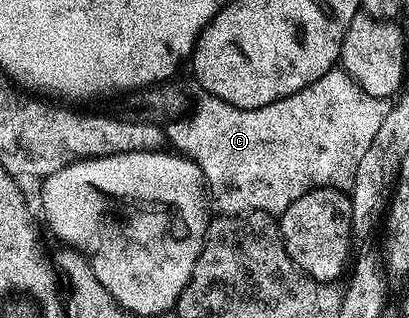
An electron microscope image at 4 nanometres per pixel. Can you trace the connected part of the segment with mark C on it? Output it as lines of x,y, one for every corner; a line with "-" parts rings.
336,67
321,75
317,83
309,83
309,87
285,99
277,99
256,109
238,109
225,103
225,99
217,99
212,93
203,93
196,101
194,98
190,112
172,120
165,132
168,142
180,154
197,163
210,200
214,208
215,205
219,208
216,210
220,214
262,211
282,215
289,203
301,199
301,195
310,189
350,190
357,163
361,163
365,151
369,151
369,143
373,143
391,106
388,98
369,95
369,91
361,88
342,68

